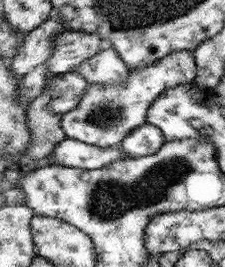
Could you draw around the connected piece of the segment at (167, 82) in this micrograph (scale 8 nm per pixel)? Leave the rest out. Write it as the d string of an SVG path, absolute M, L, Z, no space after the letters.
M182 50L147 67L131 69L131 77L125 83L91 83L79 107L64 115L63 129L68 138L97 147L121 150L121 145L131 133L149 123L149 112L163 92L194 82L198 78L198 72L195 51Z

